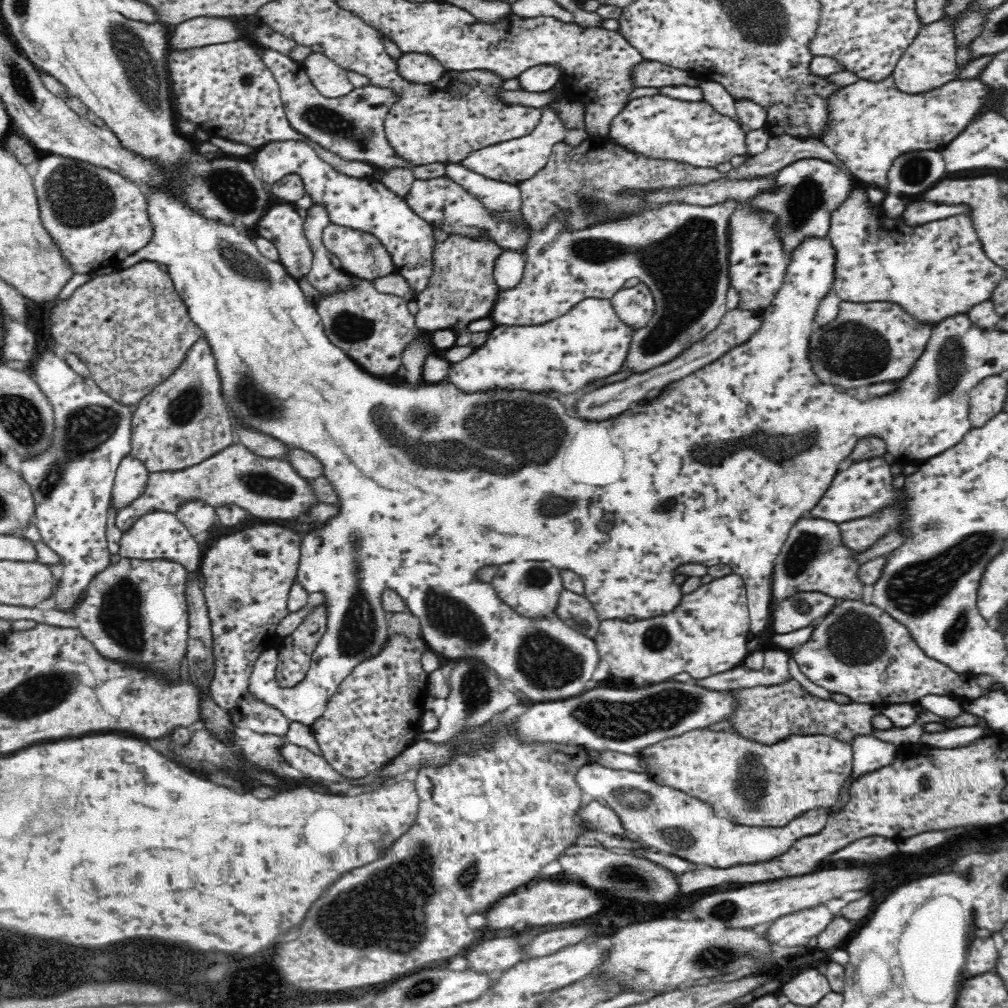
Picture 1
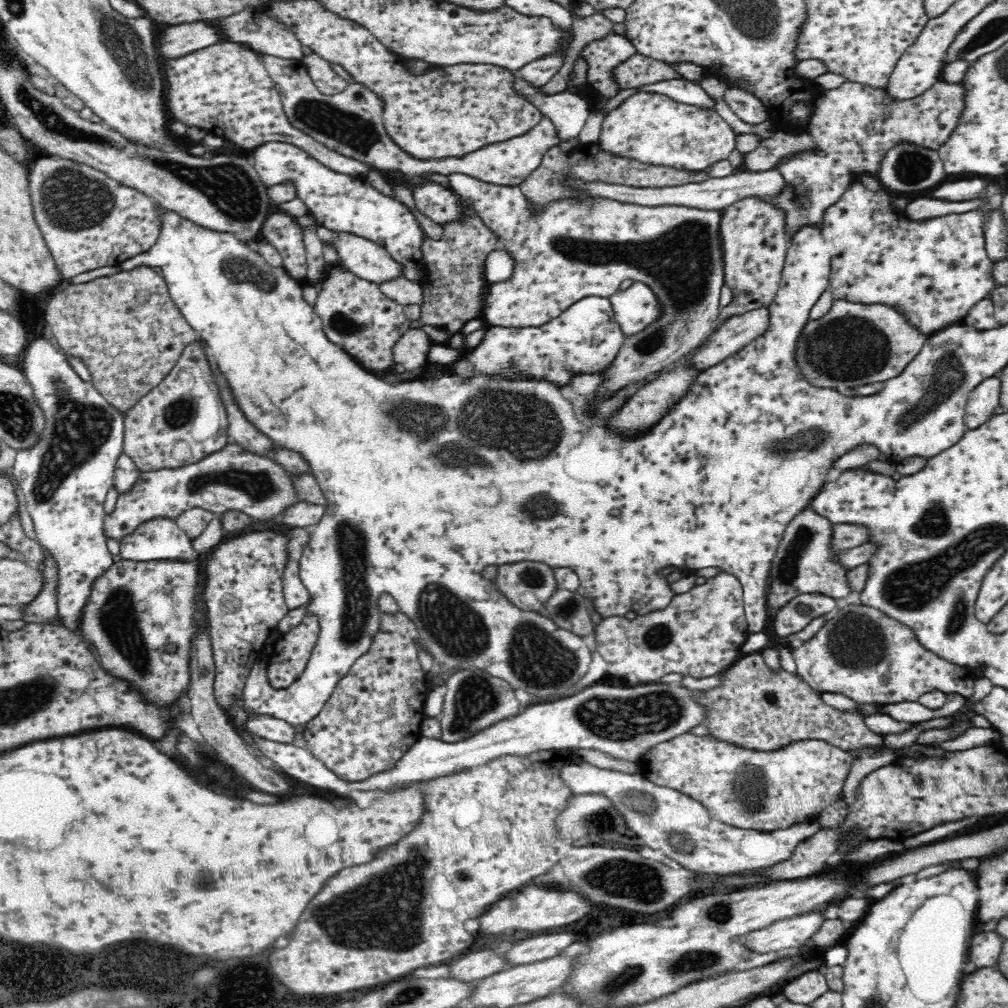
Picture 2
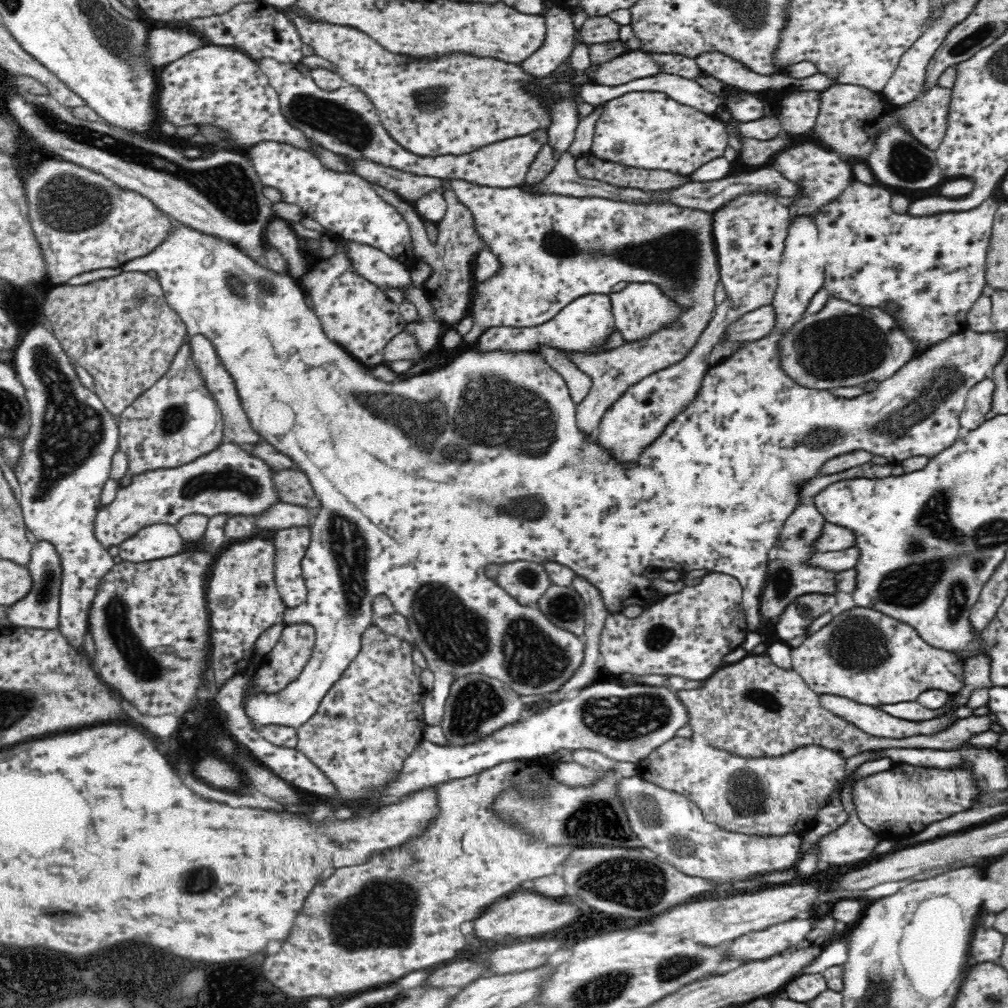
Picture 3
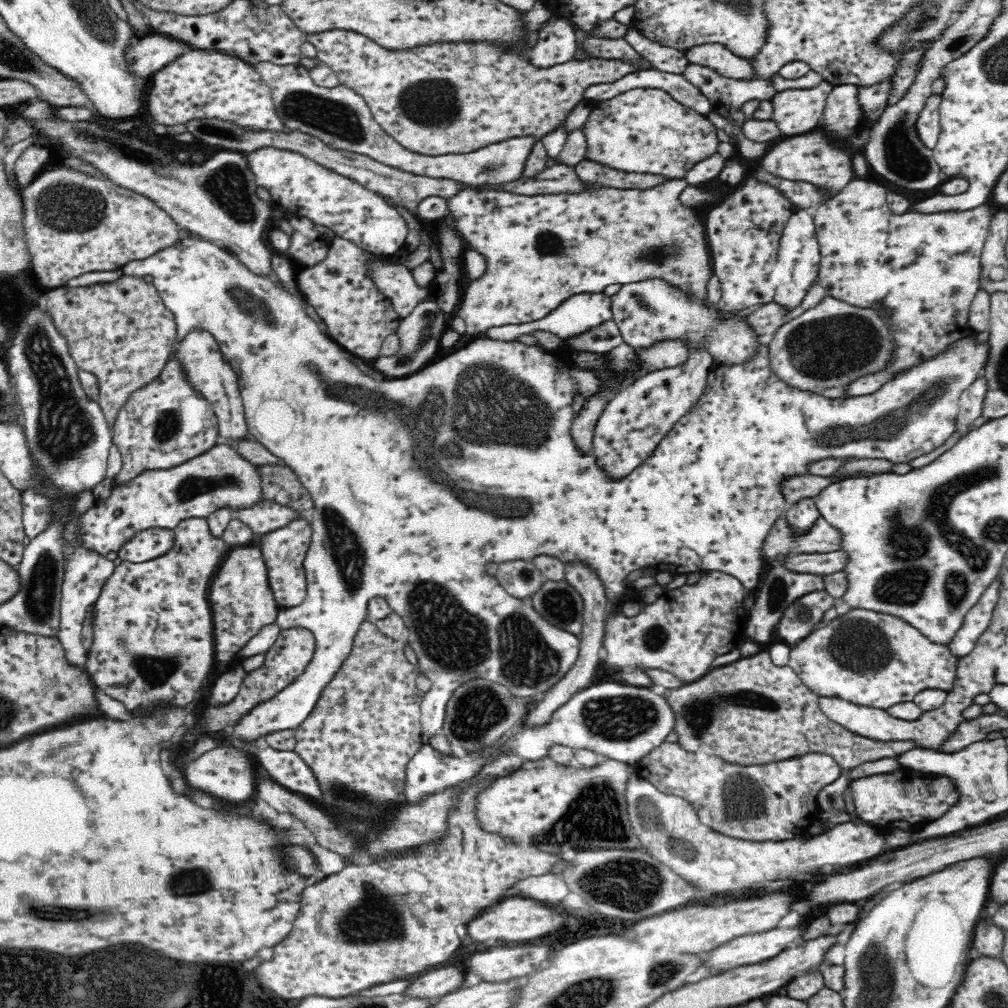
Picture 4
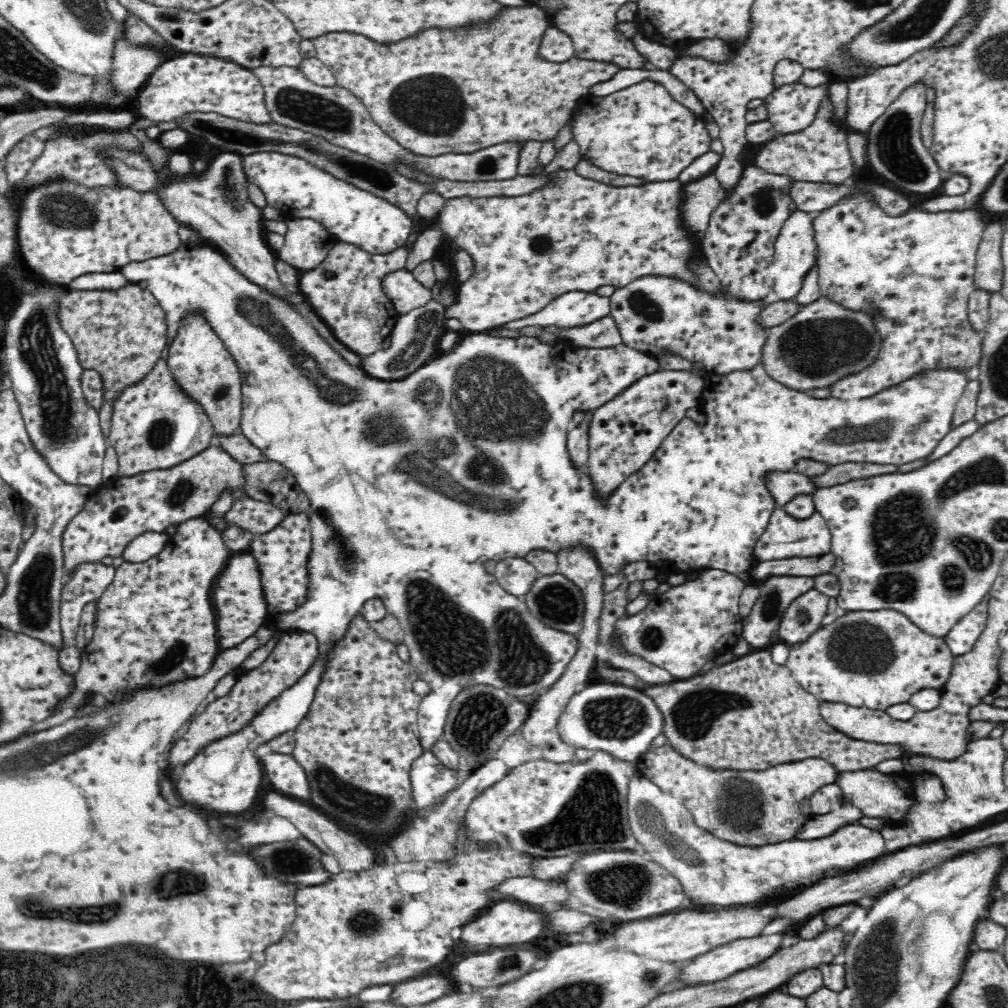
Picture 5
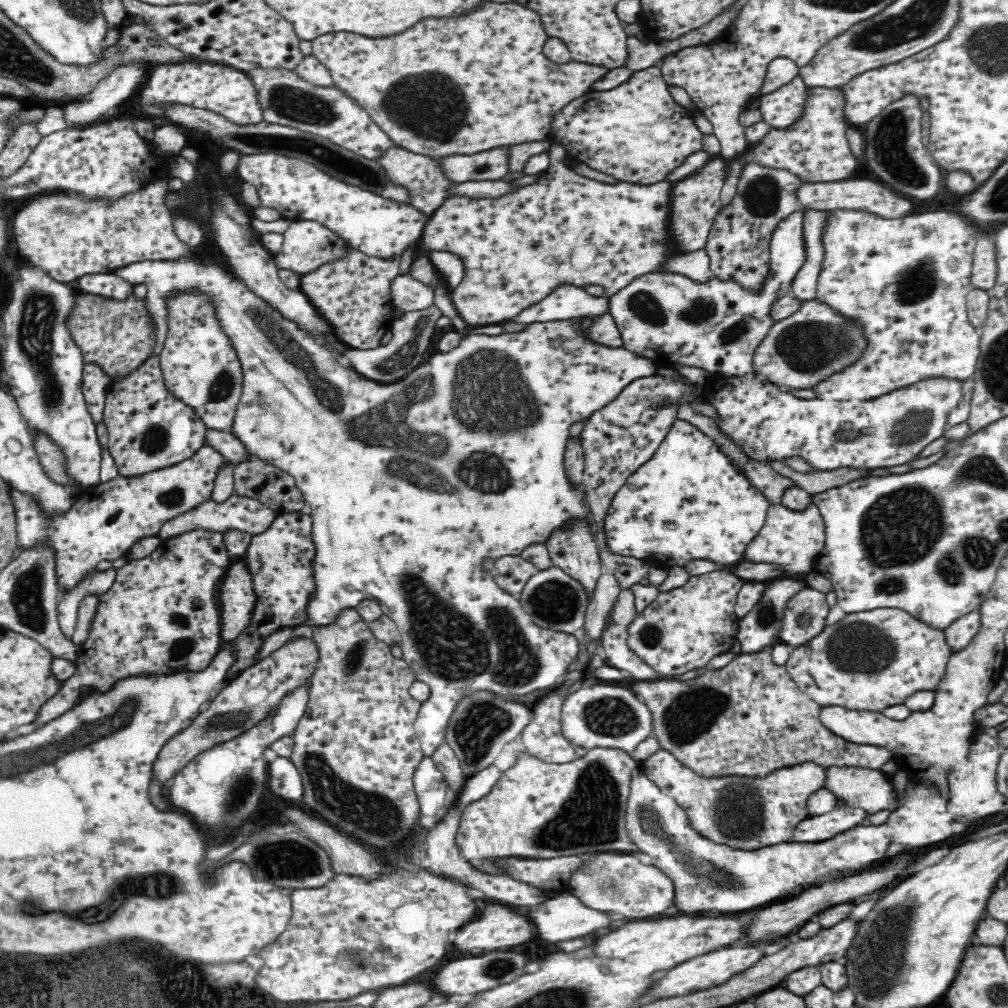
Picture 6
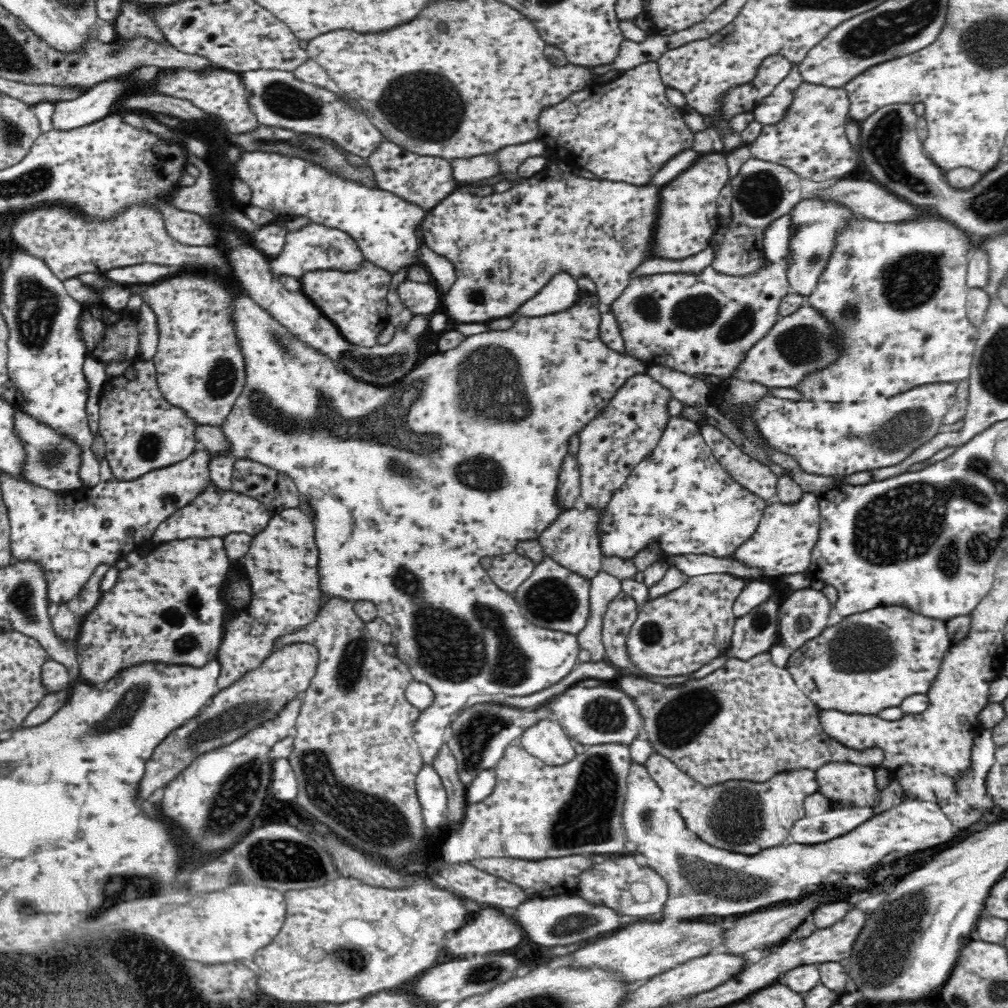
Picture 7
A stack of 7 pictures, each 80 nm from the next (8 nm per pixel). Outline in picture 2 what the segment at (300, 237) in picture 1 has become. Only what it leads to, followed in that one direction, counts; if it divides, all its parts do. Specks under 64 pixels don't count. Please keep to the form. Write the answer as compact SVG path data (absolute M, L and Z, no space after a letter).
M277 209L269 214L262 227L262 240L279 250L283 268L293 279L302 282L307 276L303 230L296 218Z

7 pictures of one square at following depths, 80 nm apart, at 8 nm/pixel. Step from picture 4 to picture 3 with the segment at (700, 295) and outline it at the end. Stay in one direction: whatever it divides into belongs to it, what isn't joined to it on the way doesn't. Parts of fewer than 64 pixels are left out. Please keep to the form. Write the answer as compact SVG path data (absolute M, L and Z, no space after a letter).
M450 181L451 190L455 194L455 200L469 212L469 216L473 218L473 232L475 236L483 242L483 246L487 249L487 252L491 252L495 256L495 260L499 262L499 267L495 270L490 278L484 279L482 282L475 282L471 288L471 297L469 298L469 307L467 308L467 318L472 321L470 330L463 336L464 344L472 344L477 338L486 330L492 327L498 326L512 326L512 327L526 327L526 326L538 326L548 320L554 318L555 314L558 314L559 310L562 310L563 306L566 306L569 302L572 302L578 296L585 294L611 294L612 287L618 282L654 282L658 283L670 297L676 299L680 305L686 309L686 316L683 319L683 326L680 327L680 323L677 323L676 328L664 328L644 340L638 340L638 342L624 342L620 348L614 348L610 351L596 351L590 353L590 351L568 351L566 352L566 358L576 365L576 368L580 372L584 372L592 378L592 387L587 394L587 397L582 400L580 404L575 408L575 423L576 428L585 436L585 440L592 444L597 438L596 432L598 425L600 424L602 416L611 407L617 398L635 382L638 382L641 378L656 372L657 370L665 369L672 366L681 360L686 358L686 355L690 352L690 349L696 344L697 338L700 333L708 326L708 322L712 320L712 314L714 313L715 304L715 284L719 280L719 266L717 263L717 254L715 253L715 245L713 244L713 236L711 233L711 213L701 210L694 210L693 208L681 207L672 201L662 201L662 199L654 199L648 202L634 202L624 201L622 198L610 198L610 197L582 197L578 198L574 195L559 195L559 194L543 194L536 195L522 191L517 187L510 188L493 188L488 186L470 185L464 181Z

